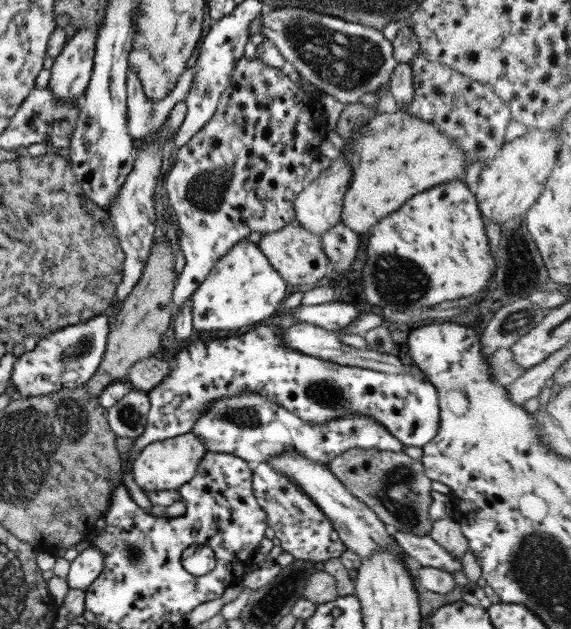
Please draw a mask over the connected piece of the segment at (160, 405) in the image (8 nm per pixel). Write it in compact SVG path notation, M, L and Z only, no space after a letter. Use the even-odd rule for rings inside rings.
M259 325L232 337L216 337L210 340L193 340L177 348L174 354L174 367L168 370L165 378L147 391L149 410L142 433L133 441L133 446L123 454L122 461L133 462L144 446L166 438L178 437L191 430L194 422L206 411L208 404L218 398L237 394L261 394L277 406L290 410L305 422L326 422L347 414L366 414L381 423L391 436L404 446L425 446L438 429L438 402L434 386L411 367L400 373L380 373L368 368L343 366L308 354L301 354L282 343L282 330L273 325Z

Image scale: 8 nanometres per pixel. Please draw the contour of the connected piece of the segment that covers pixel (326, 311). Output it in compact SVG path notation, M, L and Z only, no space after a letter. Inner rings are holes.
M343 301L326 302L313 306L299 304L289 310L291 316L298 323L320 326L332 333L352 324L360 314L356 305L347 304Z

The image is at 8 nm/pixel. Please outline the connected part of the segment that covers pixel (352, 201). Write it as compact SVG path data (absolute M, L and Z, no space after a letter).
M401 111L383 112L369 120L359 136L354 137L346 161L352 168L349 186L345 191L339 222L354 230L357 235L368 232L380 218L397 210L414 194L445 184L462 180L466 169L466 154L450 141L431 122L411 118Z

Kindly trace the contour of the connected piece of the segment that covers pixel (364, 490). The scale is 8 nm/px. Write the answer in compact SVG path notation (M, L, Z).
M350 449L335 456L327 468L347 492L351 492L365 506L368 506L388 529L415 536L428 536L432 522L427 510L432 503L430 481L424 476L422 465L403 452L371 449Z

